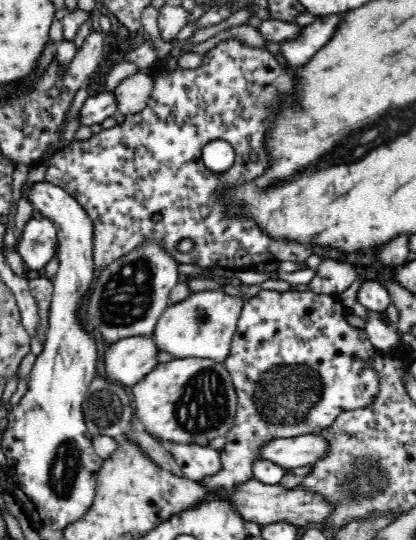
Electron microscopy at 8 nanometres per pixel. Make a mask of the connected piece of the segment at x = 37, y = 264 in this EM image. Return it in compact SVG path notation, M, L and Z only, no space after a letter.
M35 209L16 242L16 251L29 270L42 274L48 262L55 256L58 244L55 225Z

